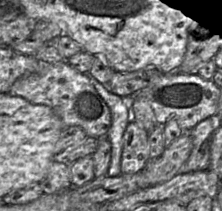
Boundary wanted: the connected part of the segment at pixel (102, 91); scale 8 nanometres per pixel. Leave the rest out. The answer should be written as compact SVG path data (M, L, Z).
M90 77L91 83L109 107L111 113L111 126L106 134L111 142L111 161L107 171L107 176L114 177L121 173L121 156L123 146L123 134L129 124L133 121L130 110L122 100L122 97L108 90L108 88L98 82L94 77Z

